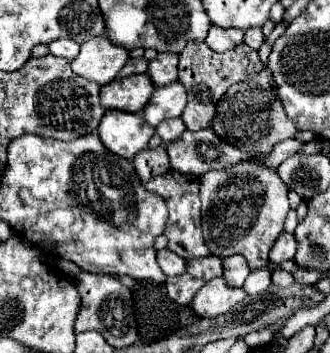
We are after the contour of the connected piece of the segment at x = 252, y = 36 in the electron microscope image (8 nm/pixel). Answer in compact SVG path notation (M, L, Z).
M249 28L249 30L245 32L245 44L247 44L249 48L255 48L255 50L257 50L263 40L265 40L265 38L263 38L261 28Z

